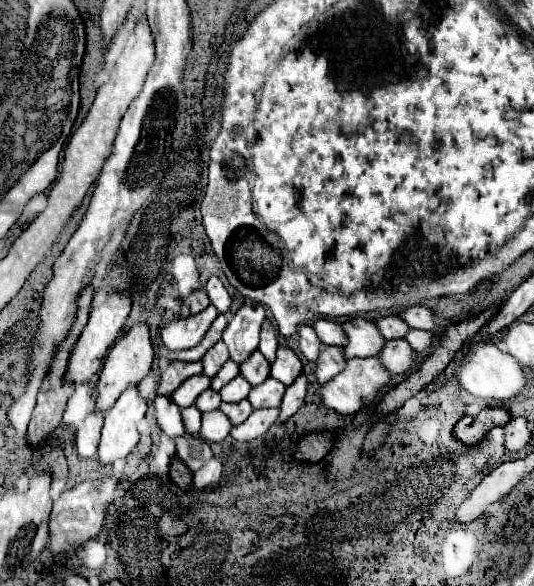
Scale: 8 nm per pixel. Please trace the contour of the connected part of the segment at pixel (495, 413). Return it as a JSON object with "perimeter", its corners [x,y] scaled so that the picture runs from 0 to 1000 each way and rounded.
{"perimeter":[[[912,695],[904,698],[890,715],[882,712],[867,712],[856,725],[848,742],[867,753],[871,759],[890,759],[897,756],[908,739],[923,729],[923,725],[946,725],[957,715],[957,705],[942,695]]]}

